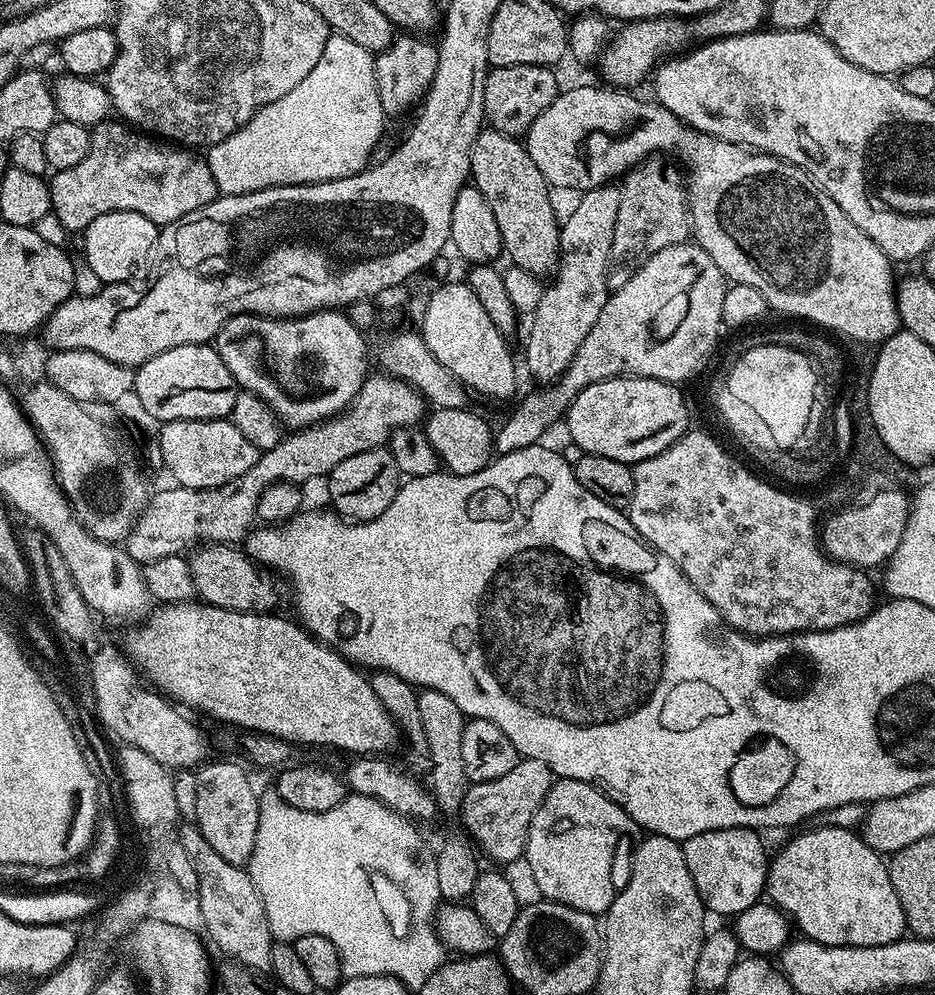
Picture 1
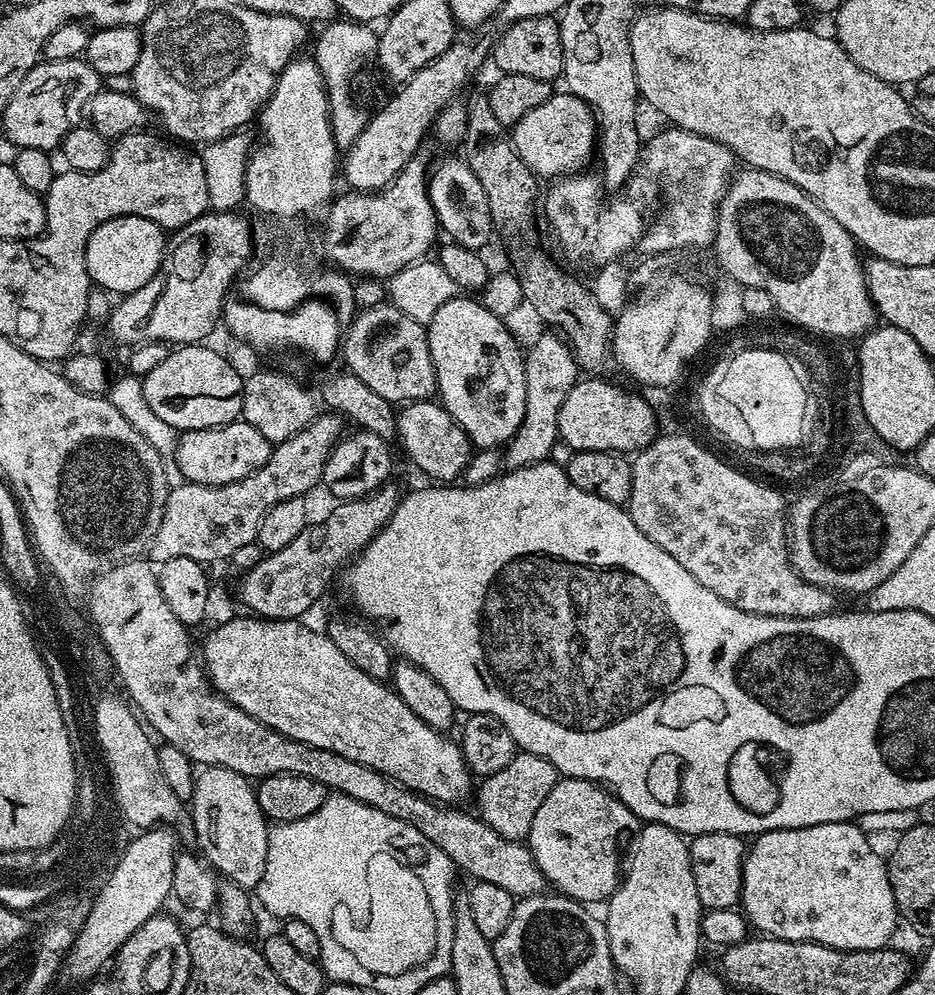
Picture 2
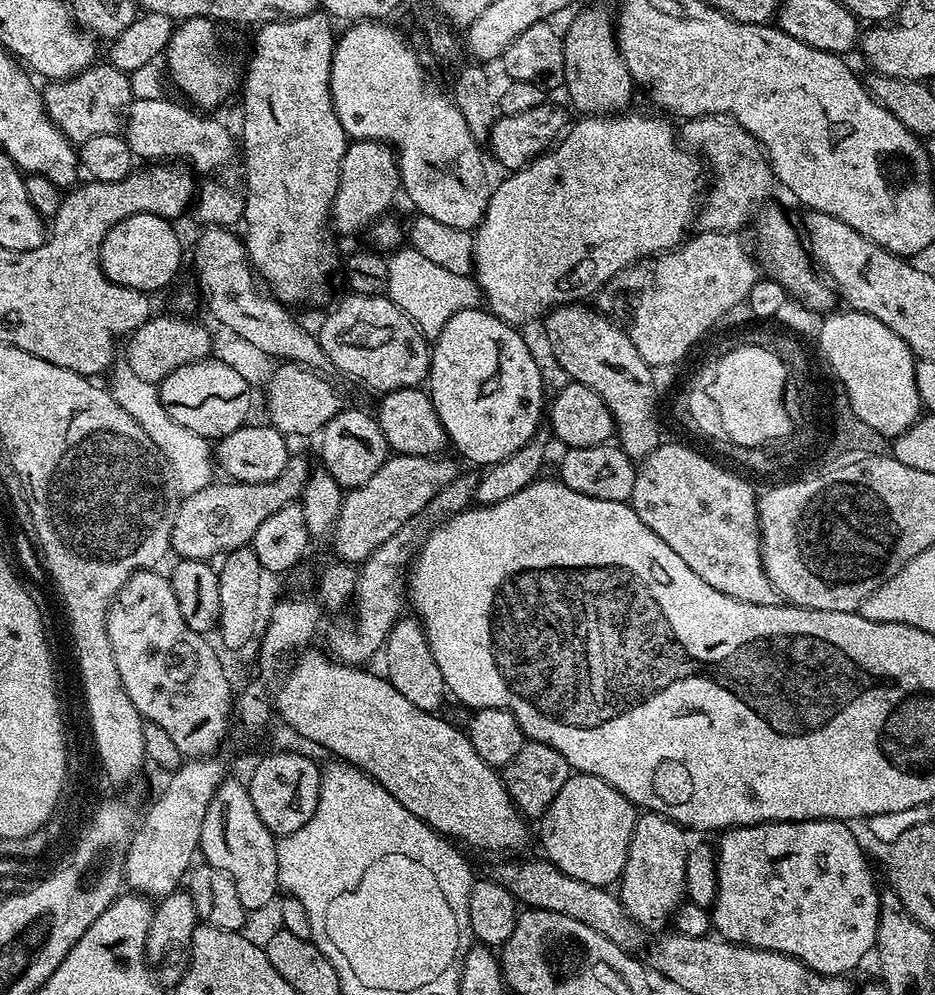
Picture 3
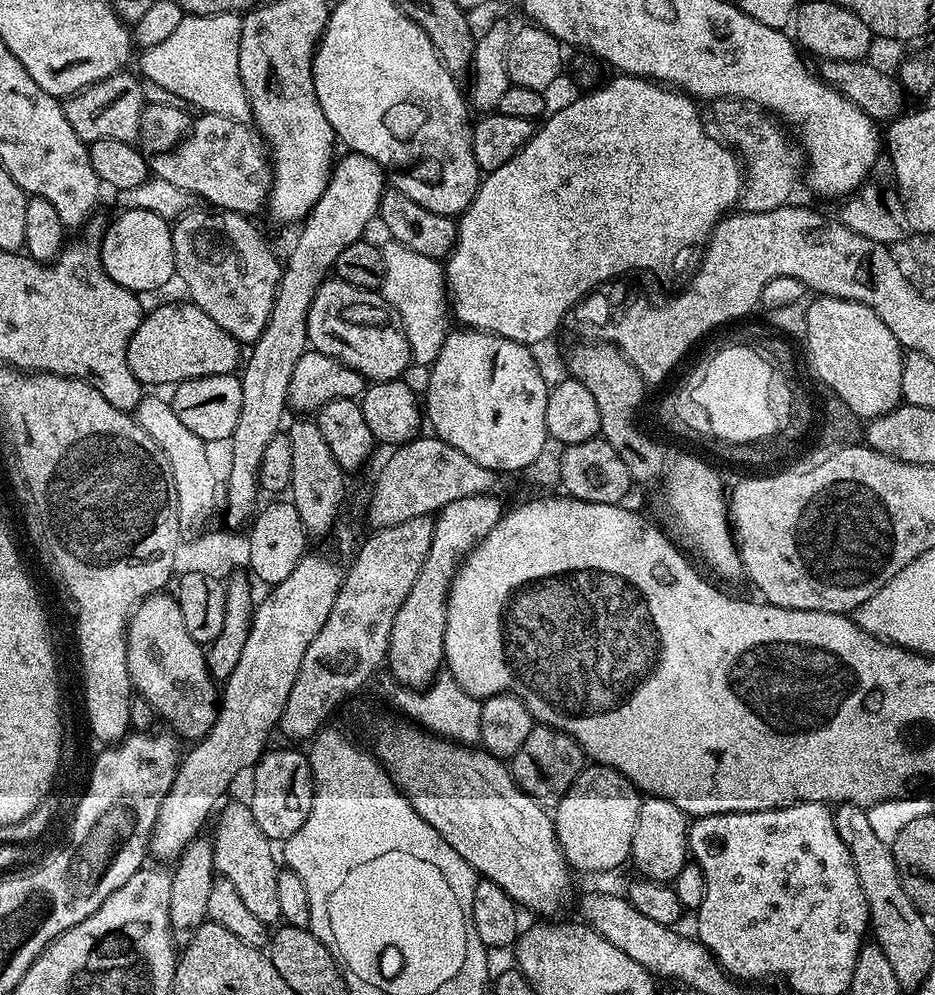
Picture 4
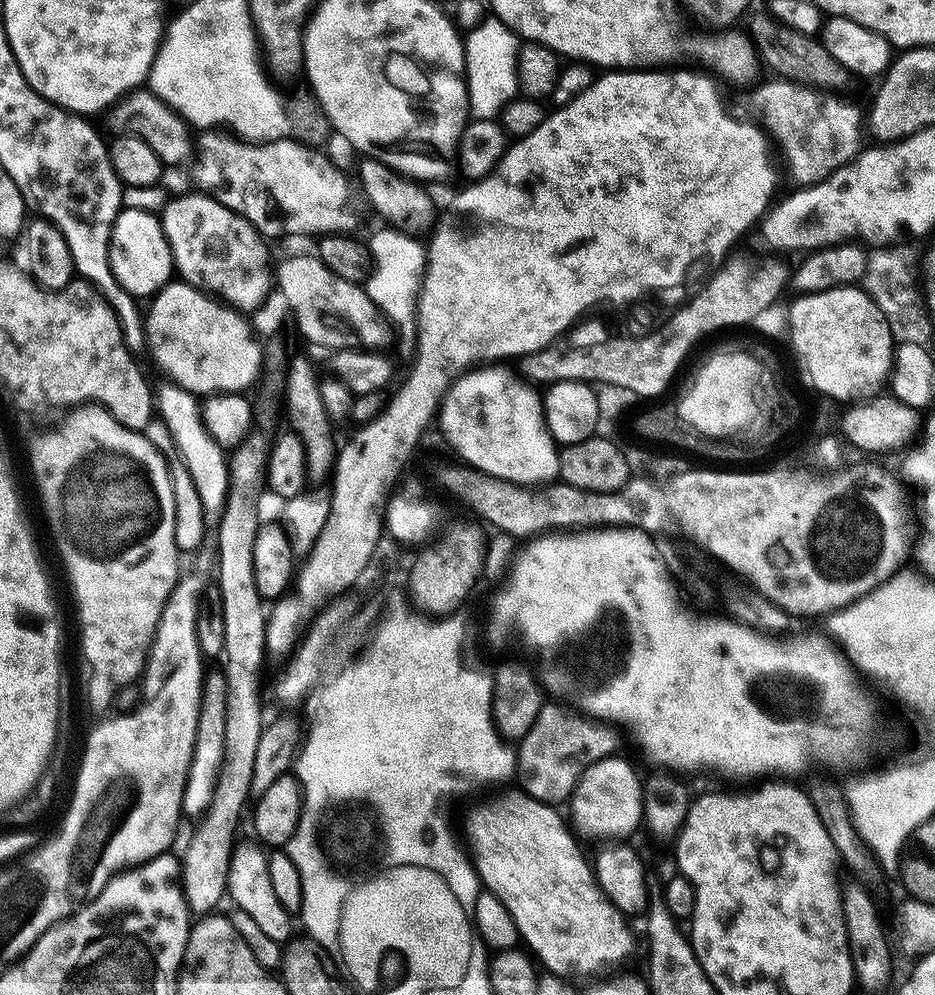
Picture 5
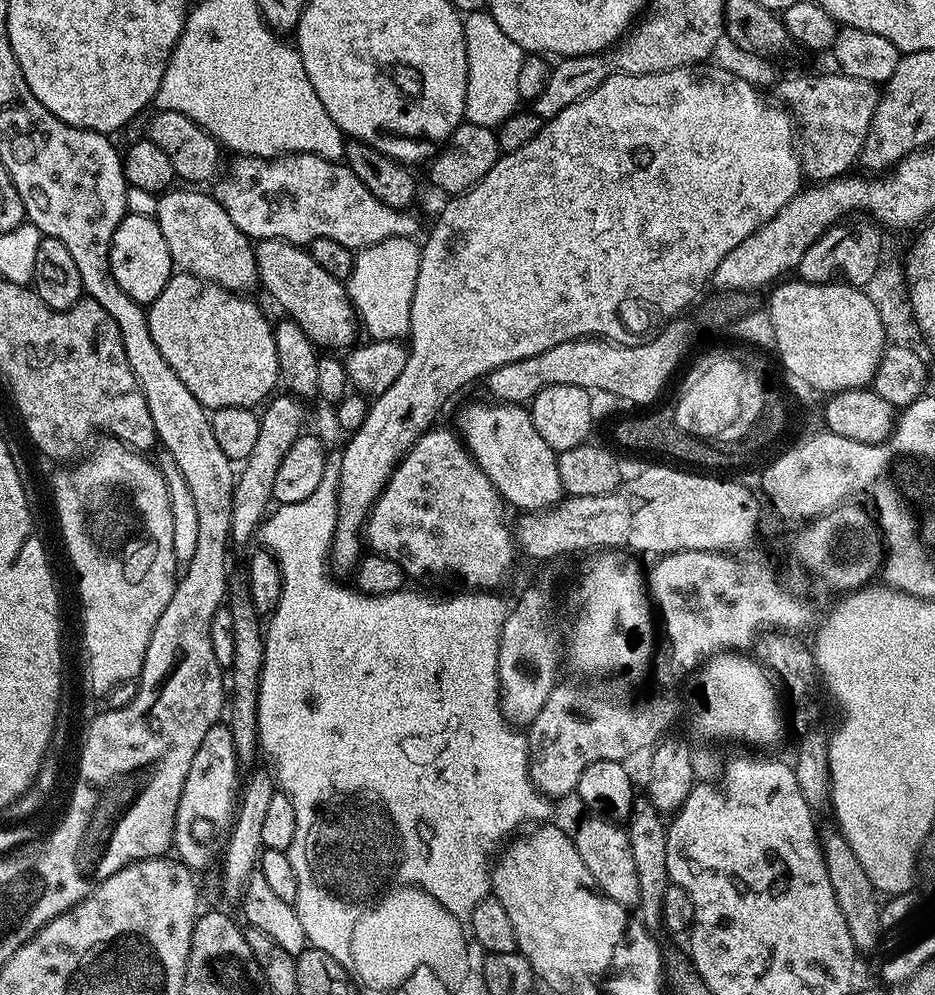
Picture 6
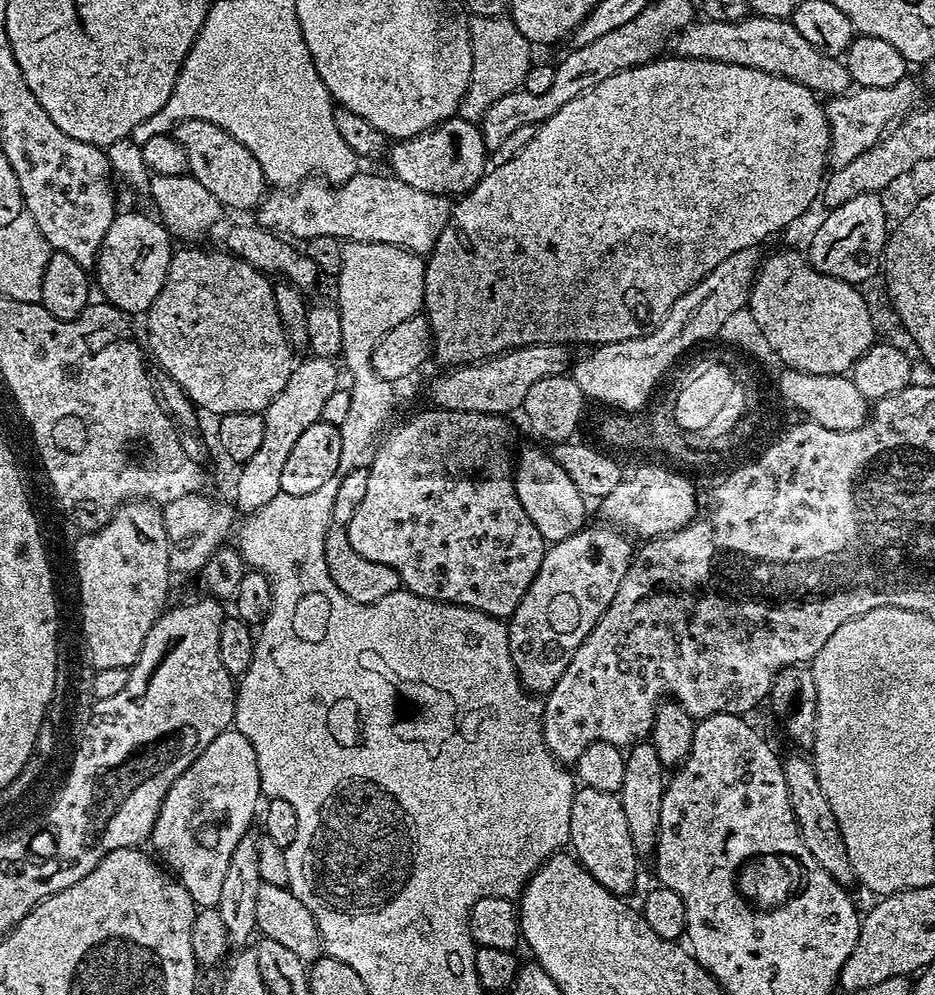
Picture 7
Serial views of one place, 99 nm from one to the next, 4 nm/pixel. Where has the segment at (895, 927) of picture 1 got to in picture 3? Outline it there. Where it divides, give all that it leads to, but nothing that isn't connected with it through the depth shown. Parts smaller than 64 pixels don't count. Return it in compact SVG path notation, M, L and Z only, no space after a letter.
M787 820L777 824L748 824L745 828L729 828L719 837L720 845L715 845L716 853L716 901L713 902L710 915L712 928L731 944L746 944L750 948L765 948L793 956L810 970L823 976L844 976L851 968L856 968L864 960L864 955L877 947L876 935L879 930L879 910L881 886L876 885L876 876L851 832L843 820Z

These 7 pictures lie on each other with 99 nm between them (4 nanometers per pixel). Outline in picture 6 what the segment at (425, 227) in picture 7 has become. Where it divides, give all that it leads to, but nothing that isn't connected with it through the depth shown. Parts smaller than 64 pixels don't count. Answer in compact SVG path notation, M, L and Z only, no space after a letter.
M293 152L280 154L275 158L241 155L232 168L232 177L218 192L218 199L224 205L234 224L253 241L286 240L297 246L314 238L334 238L353 250L369 248L380 240L391 236L415 237L420 224L412 210L391 208L383 204L377 196L343 163L315 156L312 152Z

